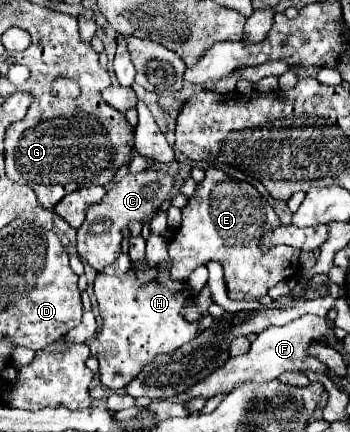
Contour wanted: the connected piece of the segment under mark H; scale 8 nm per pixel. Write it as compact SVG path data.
M150 236L146 240L146 260L146 266L132 266L122 278L98 274L94 280L94 294L104 324L96 342L90 342L90 350L100 362L100 382L112 390L126 388L146 362L158 354L172 354L198 334L198 322L190 324L180 316L182 306L186 306L192 296L186 282L176 282L168 274L164 236Z

